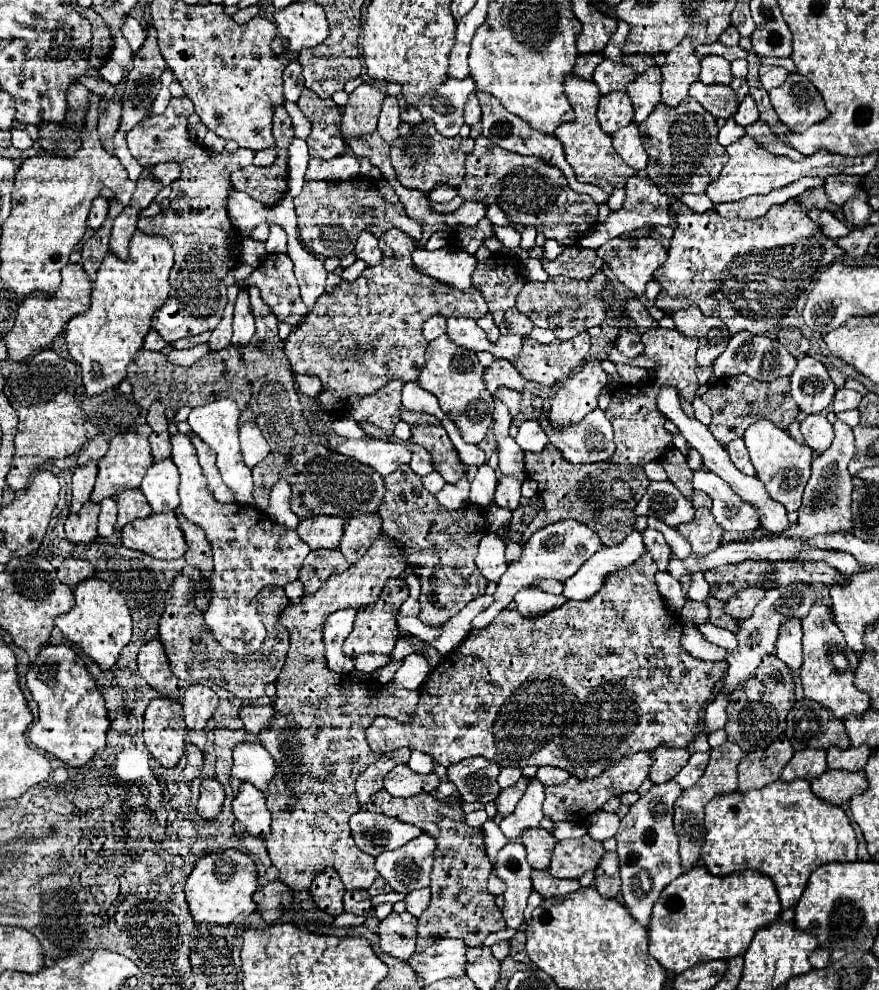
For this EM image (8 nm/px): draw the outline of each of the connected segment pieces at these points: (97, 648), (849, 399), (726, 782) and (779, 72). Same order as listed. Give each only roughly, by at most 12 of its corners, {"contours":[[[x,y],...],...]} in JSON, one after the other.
{"contours":[[[81,581],[55,625],[103,671],[131,641],[115,587]],[[839,389],[833,399],[833,411],[857,409],[861,395]],[[739,745],[711,749],[695,787],[675,801],[683,871],[701,855],[703,807],[737,791]],[[761,67],[759,79],[767,91],[779,87],[789,71],[783,67]]]}

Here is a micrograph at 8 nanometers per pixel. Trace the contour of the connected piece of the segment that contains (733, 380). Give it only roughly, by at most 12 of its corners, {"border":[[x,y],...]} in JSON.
{"border":[[789,377],[715,381],[703,395],[721,445],[759,417],[787,431],[799,407]]}

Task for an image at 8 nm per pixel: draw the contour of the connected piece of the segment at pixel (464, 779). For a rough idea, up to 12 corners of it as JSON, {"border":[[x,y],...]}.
{"border":[[483,757],[447,767],[467,803],[493,801],[499,767]]}

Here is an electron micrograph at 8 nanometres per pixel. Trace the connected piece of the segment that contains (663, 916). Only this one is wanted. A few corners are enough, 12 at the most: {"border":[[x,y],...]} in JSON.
{"border":[[757,871],[673,879],[649,925],[671,973],[743,955],[781,913]]}

